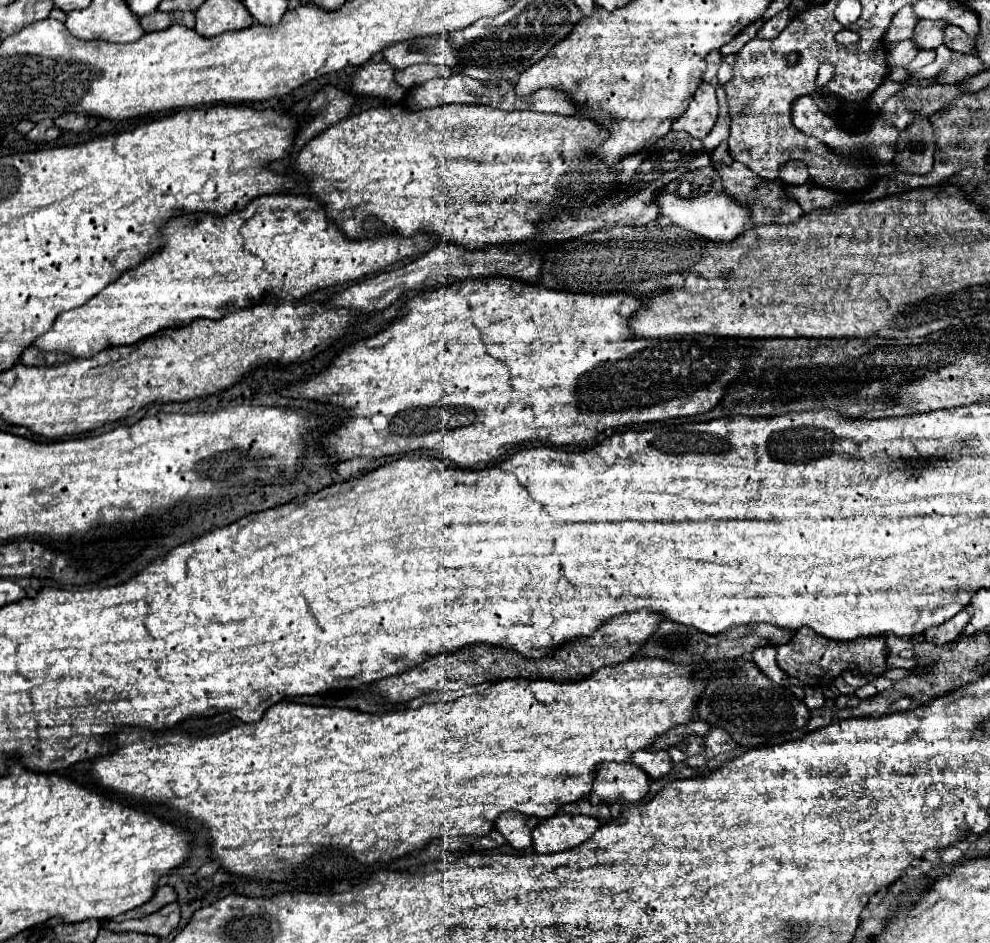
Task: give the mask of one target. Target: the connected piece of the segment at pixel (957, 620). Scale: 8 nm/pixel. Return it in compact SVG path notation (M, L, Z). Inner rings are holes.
M961 610L957 616L953 616L953 620L947 620L945 624L939 624L937 628L929 628L929 632L925 632L923 636L927 642L937 644L937 646L951 644L961 636L965 624L969 622L969 616L971 614L967 610Z

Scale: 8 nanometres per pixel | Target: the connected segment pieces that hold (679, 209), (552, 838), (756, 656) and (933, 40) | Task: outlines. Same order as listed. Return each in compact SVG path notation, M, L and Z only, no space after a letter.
M705 166L693 172L687 172L687 178L673 180L665 188L661 188L657 196L659 214L665 214L671 224L693 232L711 242L731 242L749 226L749 206L733 202L721 186L721 180L713 166Z
M557 814L553 818L541 820L533 830L533 850L537 854L555 854L577 848L589 840L597 828L597 818Z
M767 644L767 646L761 646L753 652L753 660L759 664L759 668L775 682L775 684L785 684L787 680L787 674L777 666L775 662L775 646L773 644Z
M921 20L915 26L915 36L913 42L917 44L917 48L937 48L943 42L943 30L941 26L947 24L945 20Z

